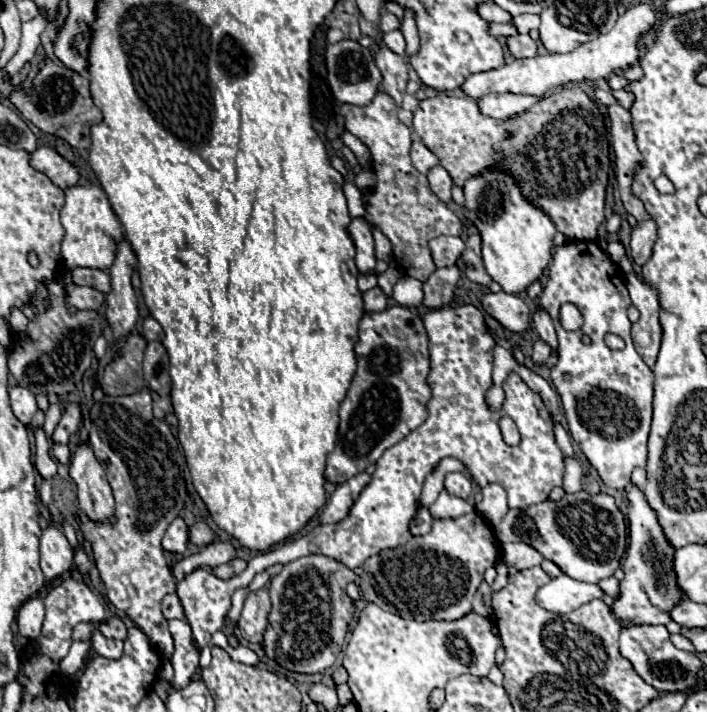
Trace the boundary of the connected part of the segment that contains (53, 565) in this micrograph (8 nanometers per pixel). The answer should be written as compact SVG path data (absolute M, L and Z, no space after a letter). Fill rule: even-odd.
M57 526L43 530L40 540L40 567L47 580L55 580L69 570L73 562L71 544Z

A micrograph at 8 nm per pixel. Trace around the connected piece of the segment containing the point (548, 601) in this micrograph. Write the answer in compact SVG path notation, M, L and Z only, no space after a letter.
M567 574L553 578L549 584L539 588L537 600L543 608L555 614L567 614L593 598L601 598L603 590L597 584L585 584L579 580L569 578Z

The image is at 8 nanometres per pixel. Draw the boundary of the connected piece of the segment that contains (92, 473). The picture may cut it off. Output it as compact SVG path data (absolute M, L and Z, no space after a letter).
M79 446L69 464L69 476L77 484L79 508L93 522L115 524L115 498L101 464L89 446Z

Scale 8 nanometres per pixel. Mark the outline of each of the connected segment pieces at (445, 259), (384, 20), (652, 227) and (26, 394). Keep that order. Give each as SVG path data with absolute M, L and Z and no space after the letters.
M439 236L439 238L431 240L431 252L433 252L433 260L435 260L437 268L455 266L459 256L463 254L463 248L465 248L465 244L457 236Z
M381 12L379 26L381 26L381 32L391 32L391 30L399 28L399 20L391 12Z
M653 218L639 222L637 228L631 230L631 256L635 264L643 266L651 258L653 246L657 240L657 222Z
M13 386L9 388L9 398L11 398L11 408L15 412L15 416L23 422L29 424L35 410L37 410L37 402L35 402L35 394L29 388L23 386Z

